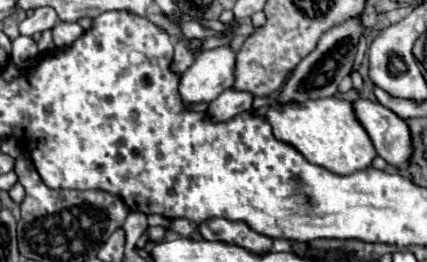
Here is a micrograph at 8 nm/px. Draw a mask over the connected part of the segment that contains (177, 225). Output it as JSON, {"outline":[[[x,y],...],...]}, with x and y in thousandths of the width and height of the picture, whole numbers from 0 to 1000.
{"outline":[[[417,832],[398,840],[396,874],[410,882],[426,905],[443,905],[459,870],[461,859],[436,832]]]}

